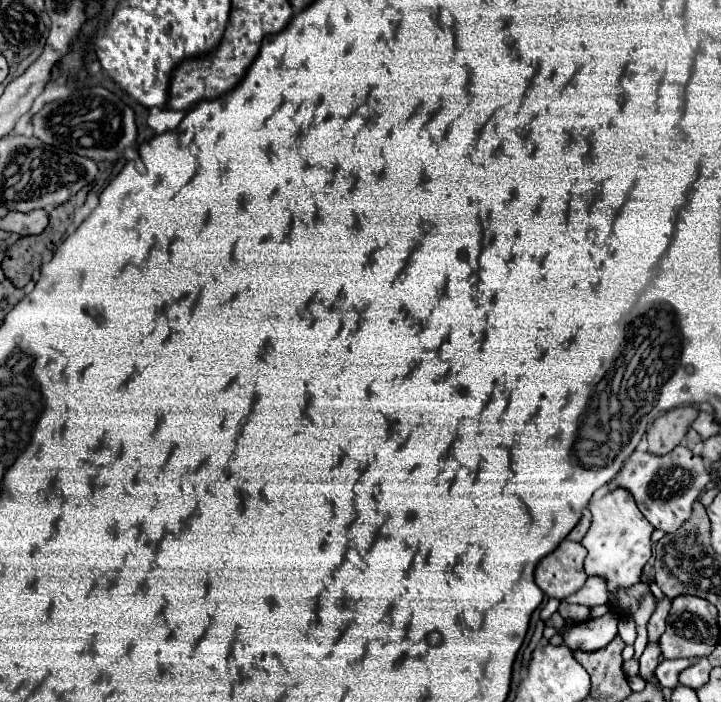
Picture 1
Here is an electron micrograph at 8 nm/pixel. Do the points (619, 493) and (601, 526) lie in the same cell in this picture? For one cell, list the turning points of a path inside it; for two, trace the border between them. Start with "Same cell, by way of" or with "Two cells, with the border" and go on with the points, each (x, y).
Same cell, by way of (617, 518)

